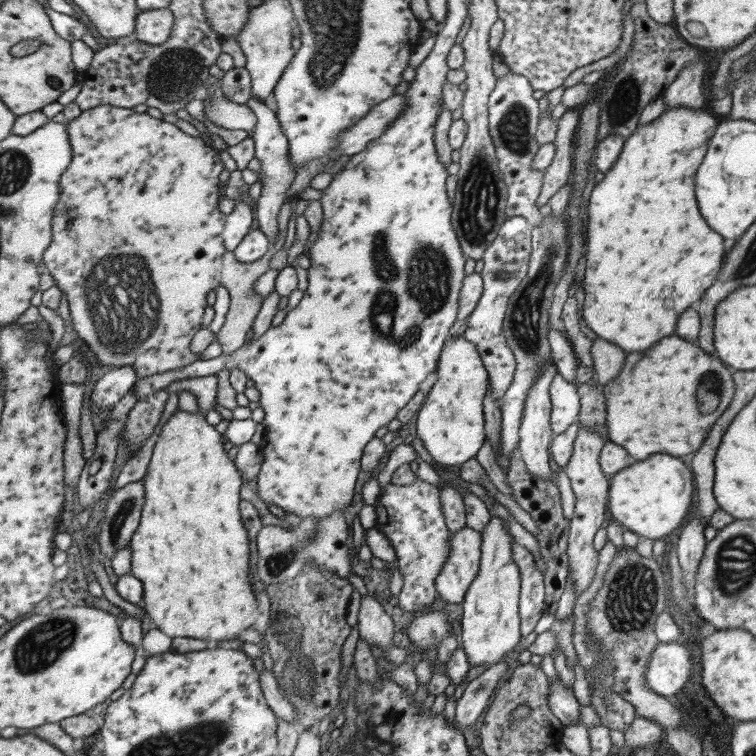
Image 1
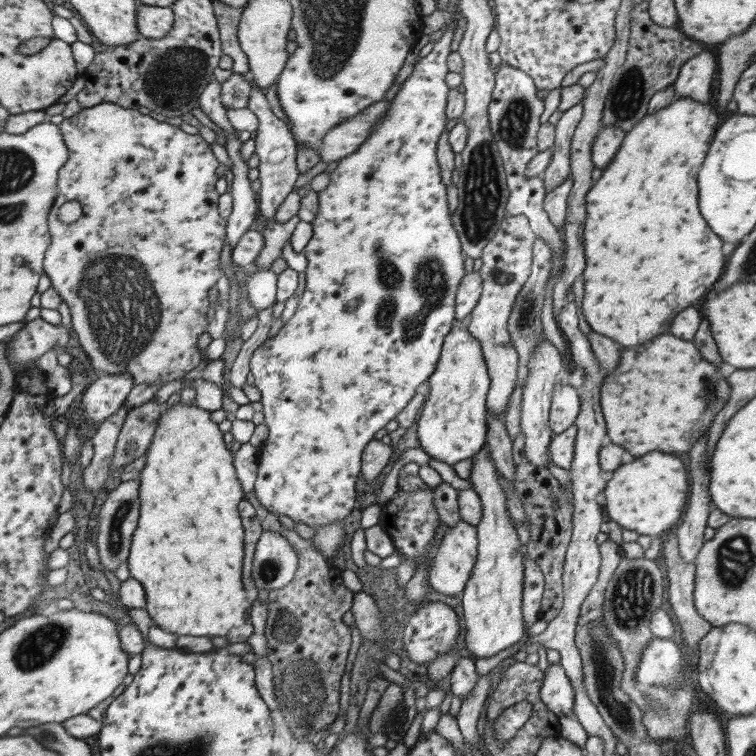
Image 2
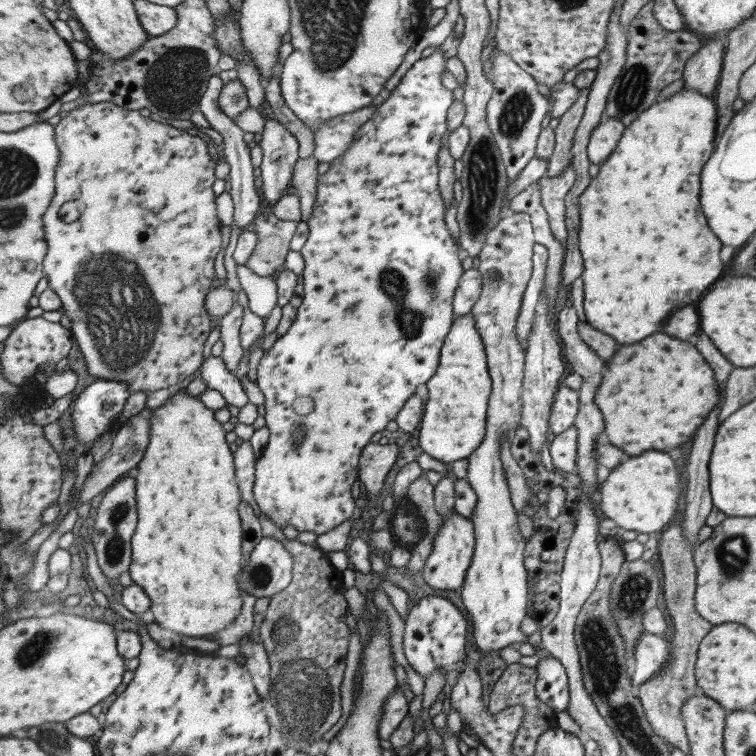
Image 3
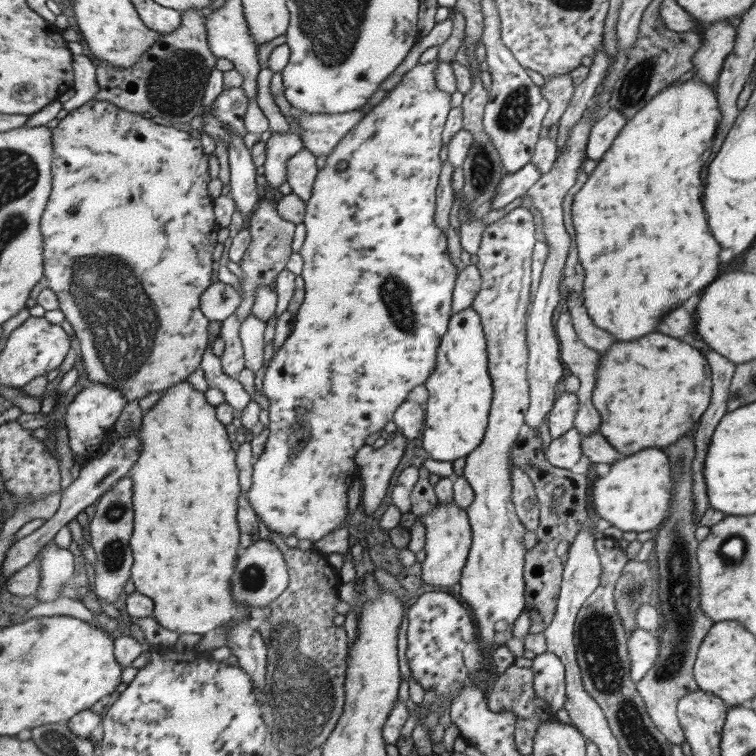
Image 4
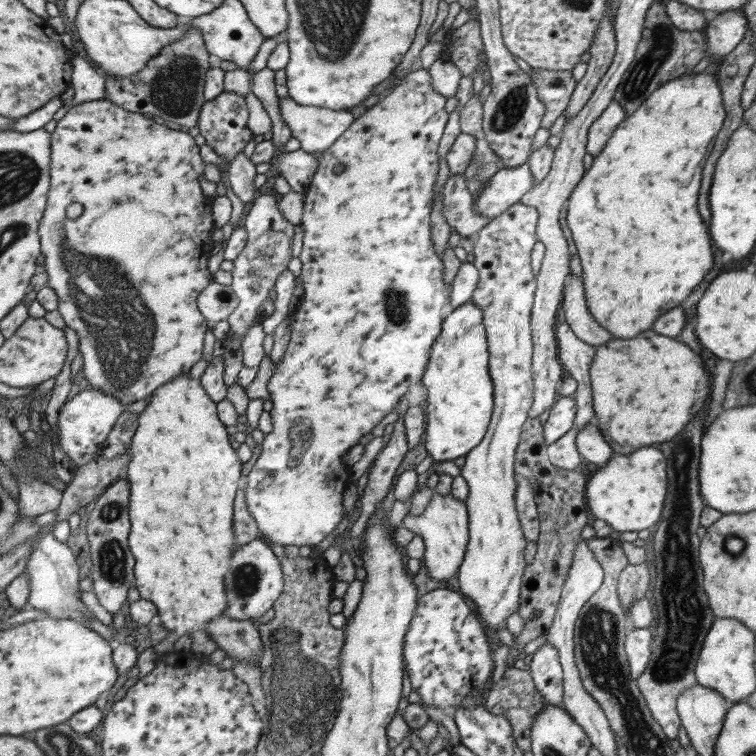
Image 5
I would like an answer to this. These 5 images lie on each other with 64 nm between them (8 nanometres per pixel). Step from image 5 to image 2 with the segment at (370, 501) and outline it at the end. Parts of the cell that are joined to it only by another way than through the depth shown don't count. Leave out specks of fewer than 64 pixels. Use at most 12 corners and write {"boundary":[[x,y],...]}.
{"boundary":[[372,440],[361,456],[361,474],[378,484],[395,449]]}

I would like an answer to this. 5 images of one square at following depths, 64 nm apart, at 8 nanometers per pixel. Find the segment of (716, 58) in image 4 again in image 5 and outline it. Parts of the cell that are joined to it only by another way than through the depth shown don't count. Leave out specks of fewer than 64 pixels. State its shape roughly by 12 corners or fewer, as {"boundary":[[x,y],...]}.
{"boundary":[[742,10],[708,19],[706,51],[722,58],[742,42],[747,18]]}

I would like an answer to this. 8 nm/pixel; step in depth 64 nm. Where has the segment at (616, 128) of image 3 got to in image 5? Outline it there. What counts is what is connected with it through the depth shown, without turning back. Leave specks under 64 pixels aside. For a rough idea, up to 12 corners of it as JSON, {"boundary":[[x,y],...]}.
{"boundary":[[612,101],[588,131],[587,154],[598,156],[625,110]]}

